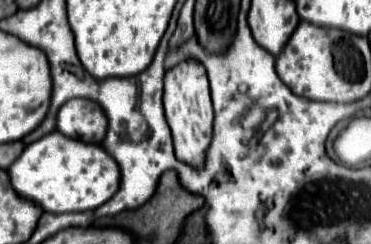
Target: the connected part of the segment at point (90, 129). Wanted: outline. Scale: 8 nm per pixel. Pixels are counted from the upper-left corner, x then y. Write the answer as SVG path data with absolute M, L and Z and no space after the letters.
M71 99L57 113L57 131L83 143L101 143L107 129L107 119L97 103L89 99Z

